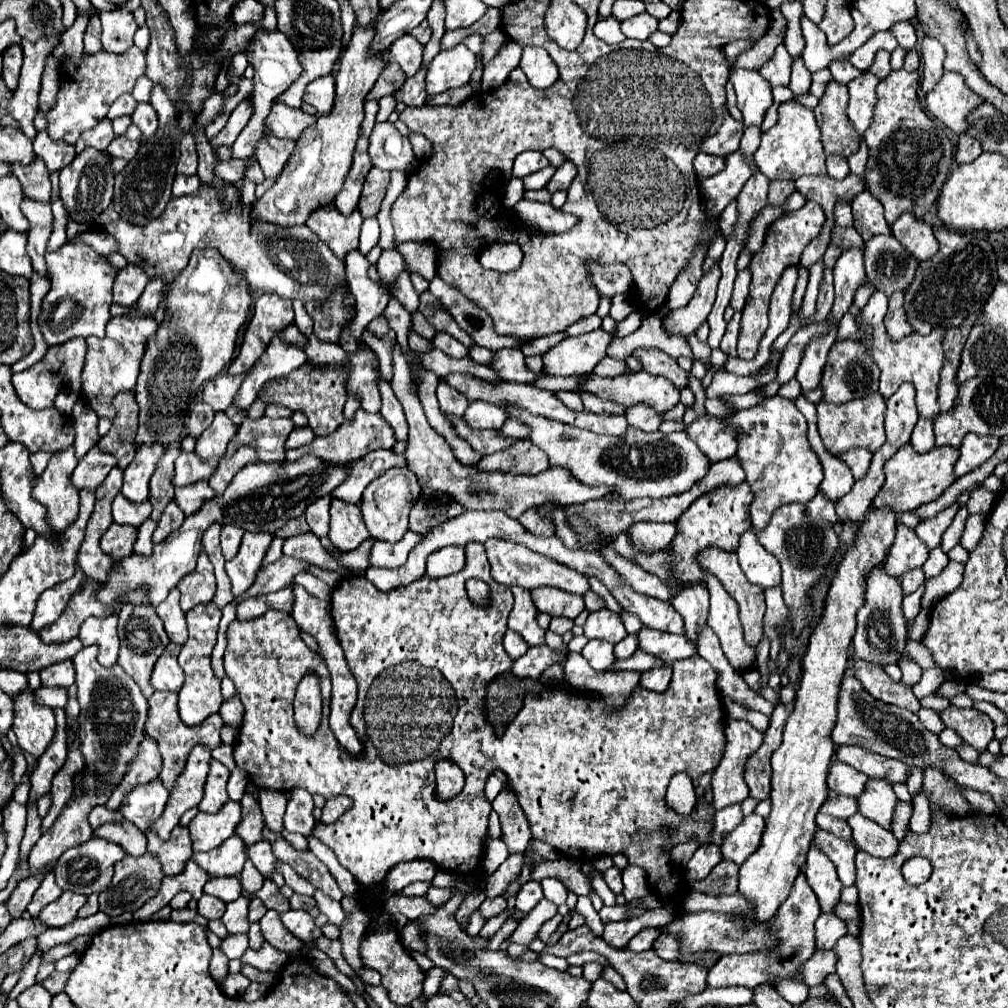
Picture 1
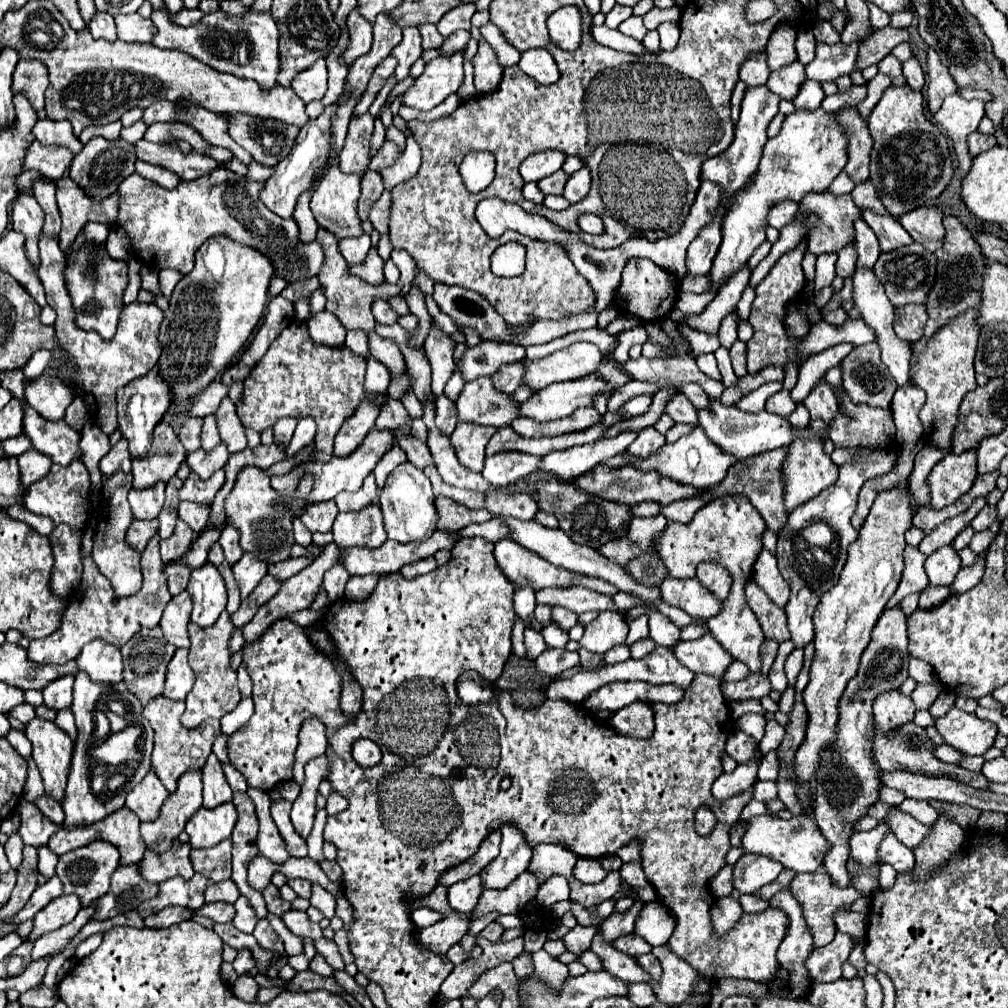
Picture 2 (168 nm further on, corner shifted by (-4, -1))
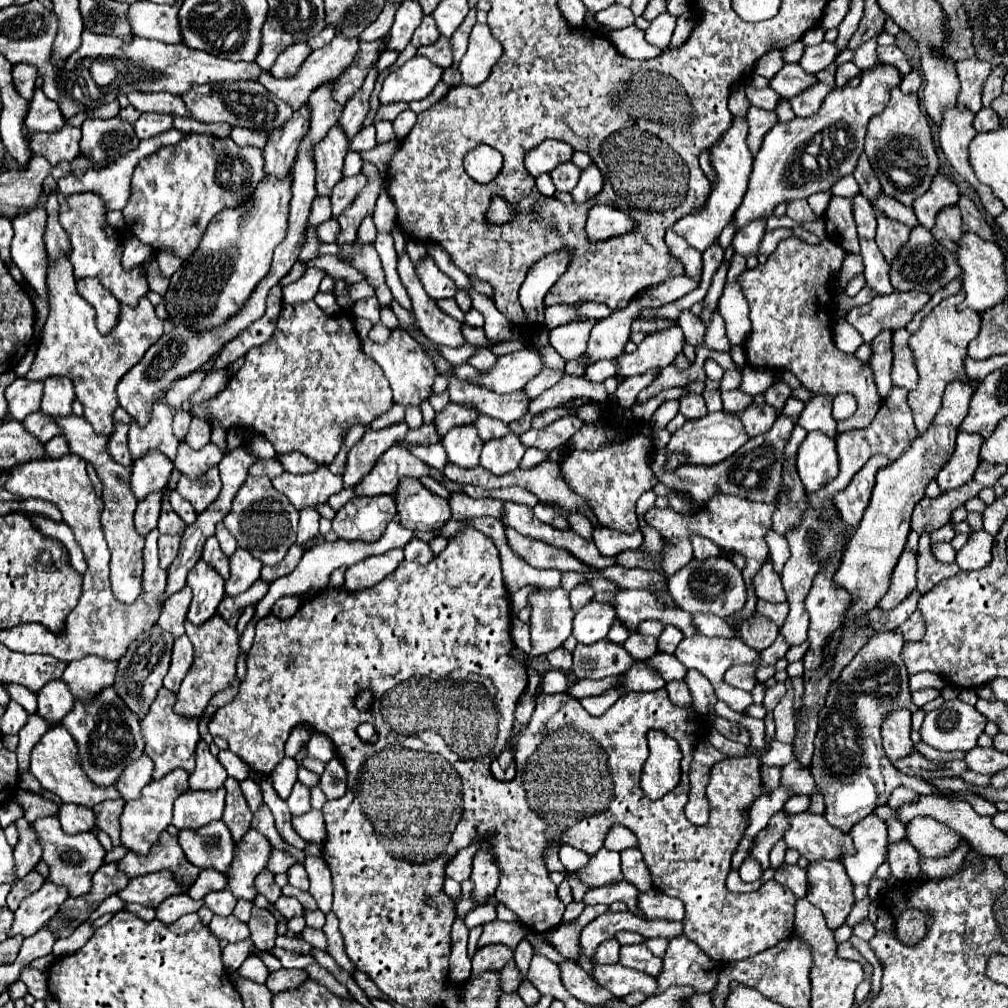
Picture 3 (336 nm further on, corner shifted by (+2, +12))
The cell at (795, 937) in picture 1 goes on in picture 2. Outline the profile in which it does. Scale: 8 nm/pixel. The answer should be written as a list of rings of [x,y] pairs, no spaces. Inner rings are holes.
[[[819,870],[819,872],[805,872],[805,874],[797,874],[795,880],[791,880],[789,884],[789,890],[793,894],[793,898],[801,904],[801,910],[803,910],[803,918],[807,922],[807,928],[811,930],[811,936],[813,936],[813,948],[821,948],[821,946],[827,946],[833,936],[835,936],[835,924],[831,920],[833,912],[843,906],[843,908],[849,908],[857,898],[861,898],[863,894],[849,886],[849,888],[835,888],[827,876],[825,870]]]

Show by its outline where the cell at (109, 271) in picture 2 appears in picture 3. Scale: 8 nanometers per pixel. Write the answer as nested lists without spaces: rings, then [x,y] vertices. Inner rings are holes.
[[[79,279],[77,291],[81,297],[85,297],[97,311],[97,329],[101,333],[109,333],[119,319],[121,303],[113,297],[111,291],[107,291],[99,279]]]

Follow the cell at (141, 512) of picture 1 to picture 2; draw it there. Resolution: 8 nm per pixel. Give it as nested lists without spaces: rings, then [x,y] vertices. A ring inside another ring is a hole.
[[[159,482],[147,490],[131,490],[129,504],[133,510],[133,518],[137,520],[155,520],[165,500],[165,484]]]

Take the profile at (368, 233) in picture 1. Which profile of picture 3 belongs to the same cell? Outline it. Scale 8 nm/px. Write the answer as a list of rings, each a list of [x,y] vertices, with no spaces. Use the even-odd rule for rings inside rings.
[[[315,197],[315,203],[313,203],[313,209],[311,209],[307,227],[317,227],[317,225],[325,223],[327,219],[331,219],[331,203],[329,203],[329,197]]]

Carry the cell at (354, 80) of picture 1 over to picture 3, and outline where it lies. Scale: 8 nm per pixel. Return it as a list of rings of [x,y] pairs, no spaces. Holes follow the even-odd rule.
[[[301,107],[299,111],[293,111],[291,119],[271,133],[263,157],[265,157],[265,171],[281,177],[287,177],[295,159],[297,159],[297,147],[301,139],[309,131],[309,109]]]

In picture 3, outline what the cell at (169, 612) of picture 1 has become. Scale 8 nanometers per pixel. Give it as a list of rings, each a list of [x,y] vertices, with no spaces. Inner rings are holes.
[[[185,587],[183,591],[175,593],[173,597],[169,597],[165,603],[163,603],[163,611],[159,615],[159,625],[169,631],[173,637],[181,637],[185,633],[185,615],[187,615],[187,609],[189,609],[189,603],[191,603],[191,589]]]

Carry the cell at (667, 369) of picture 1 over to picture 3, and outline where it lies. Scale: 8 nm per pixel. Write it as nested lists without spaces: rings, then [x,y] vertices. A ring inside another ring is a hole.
[[[705,391],[703,393],[707,409],[709,411],[723,411],[723,401],[721,401],[721,391]]]

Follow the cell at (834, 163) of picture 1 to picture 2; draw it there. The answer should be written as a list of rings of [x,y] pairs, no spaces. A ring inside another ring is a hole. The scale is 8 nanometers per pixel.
[[[843,170],[843,172],[833,180],[833,184],[829,186],[829,192],[831,192],[831,194],[849,194],[849,192],[853,190],[853,186],[855,186],[855,182],[851,182],[849,176],[847,176],[847,172]]]

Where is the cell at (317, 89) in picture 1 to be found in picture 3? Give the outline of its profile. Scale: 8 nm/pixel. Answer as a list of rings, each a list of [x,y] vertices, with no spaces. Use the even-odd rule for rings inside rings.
[[[293,43],[277,57],[277,61],[269,69],[269,73],[273,77],[293,77],[309,53],[311,53],[311,49],[305,43]]]

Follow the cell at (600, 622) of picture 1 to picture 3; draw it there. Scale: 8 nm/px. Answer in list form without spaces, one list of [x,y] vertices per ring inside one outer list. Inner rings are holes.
[[[591,601],[575,615],[573,637],[583,645],[591,645],[607,637],[613,621],[615,621],[615,609],[611,605]]]

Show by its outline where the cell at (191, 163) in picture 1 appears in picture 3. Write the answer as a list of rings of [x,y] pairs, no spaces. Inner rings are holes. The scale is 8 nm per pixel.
[[[144,113],[135,122],[135,134],[140,140],[148,139],[173,128],[173,117],[160,113]]]

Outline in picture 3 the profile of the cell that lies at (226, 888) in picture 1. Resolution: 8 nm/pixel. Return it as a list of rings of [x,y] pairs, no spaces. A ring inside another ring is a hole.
[[[203,869],[199,873],[199,879],[189,887],[189,897],[199,901],[203,899],[207,893],[211,891],[221,891],[227,887],[227,877],[219,871],[213,871],[213,869]]]

